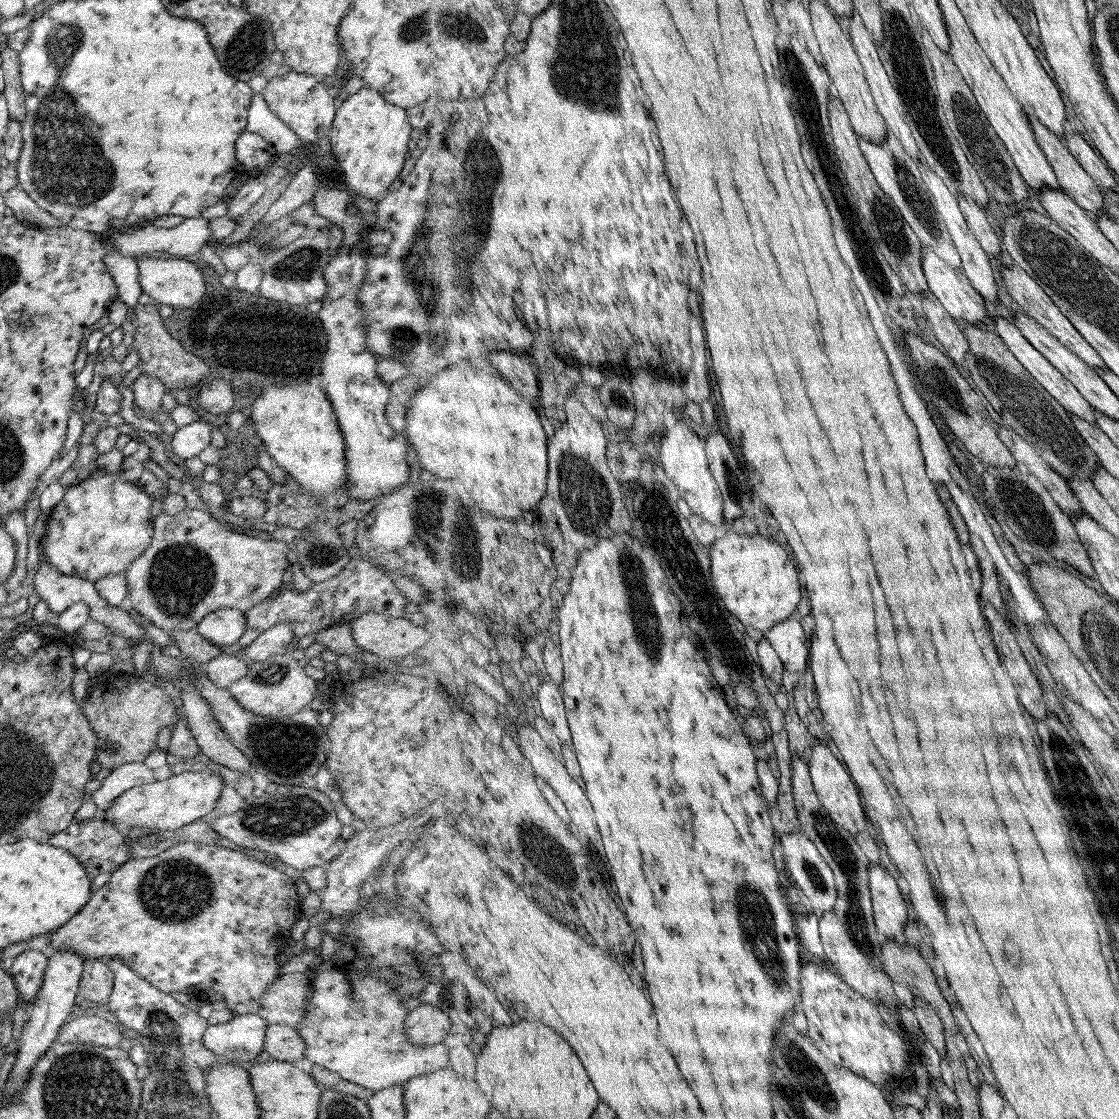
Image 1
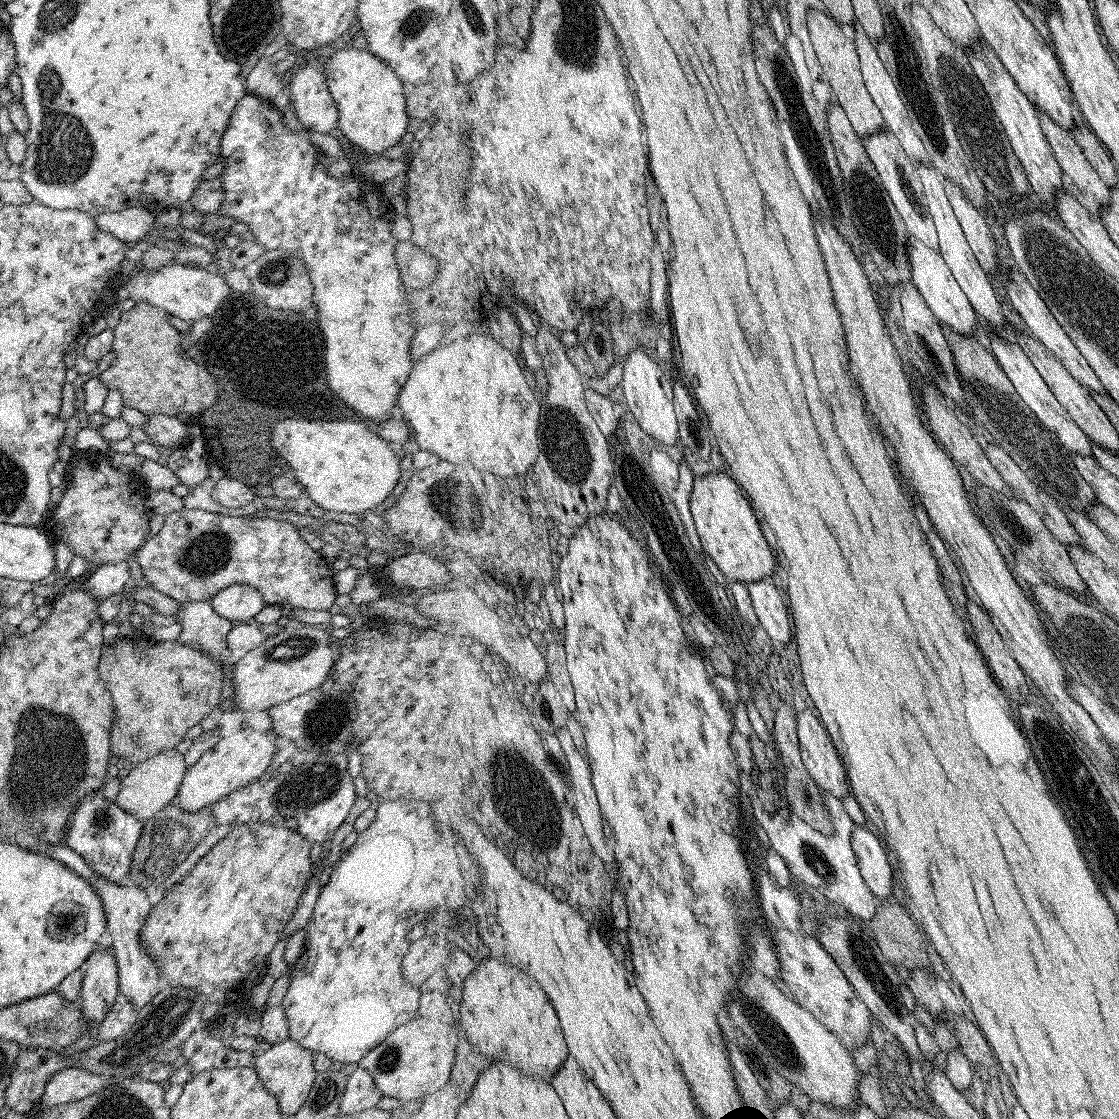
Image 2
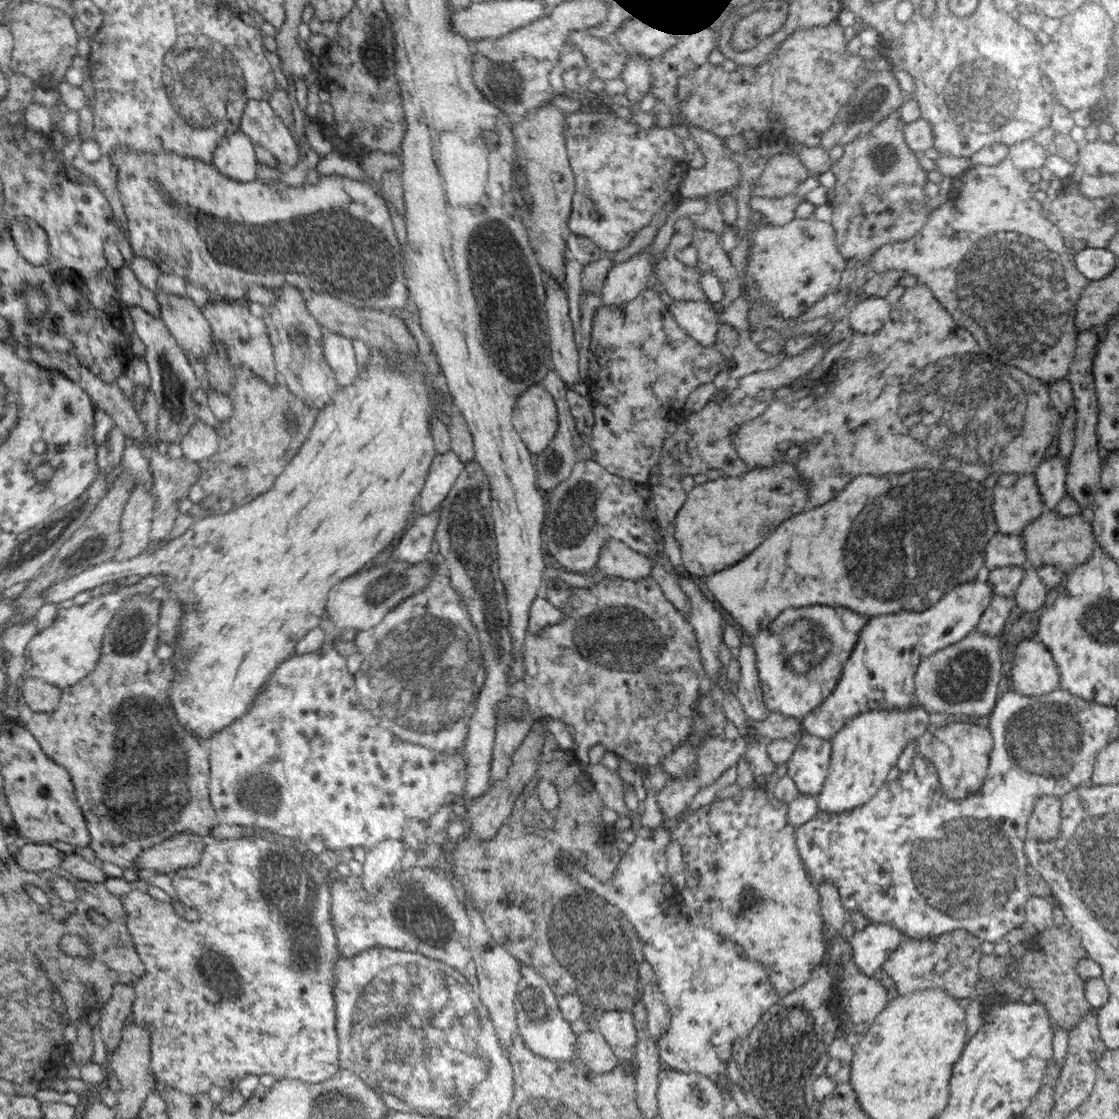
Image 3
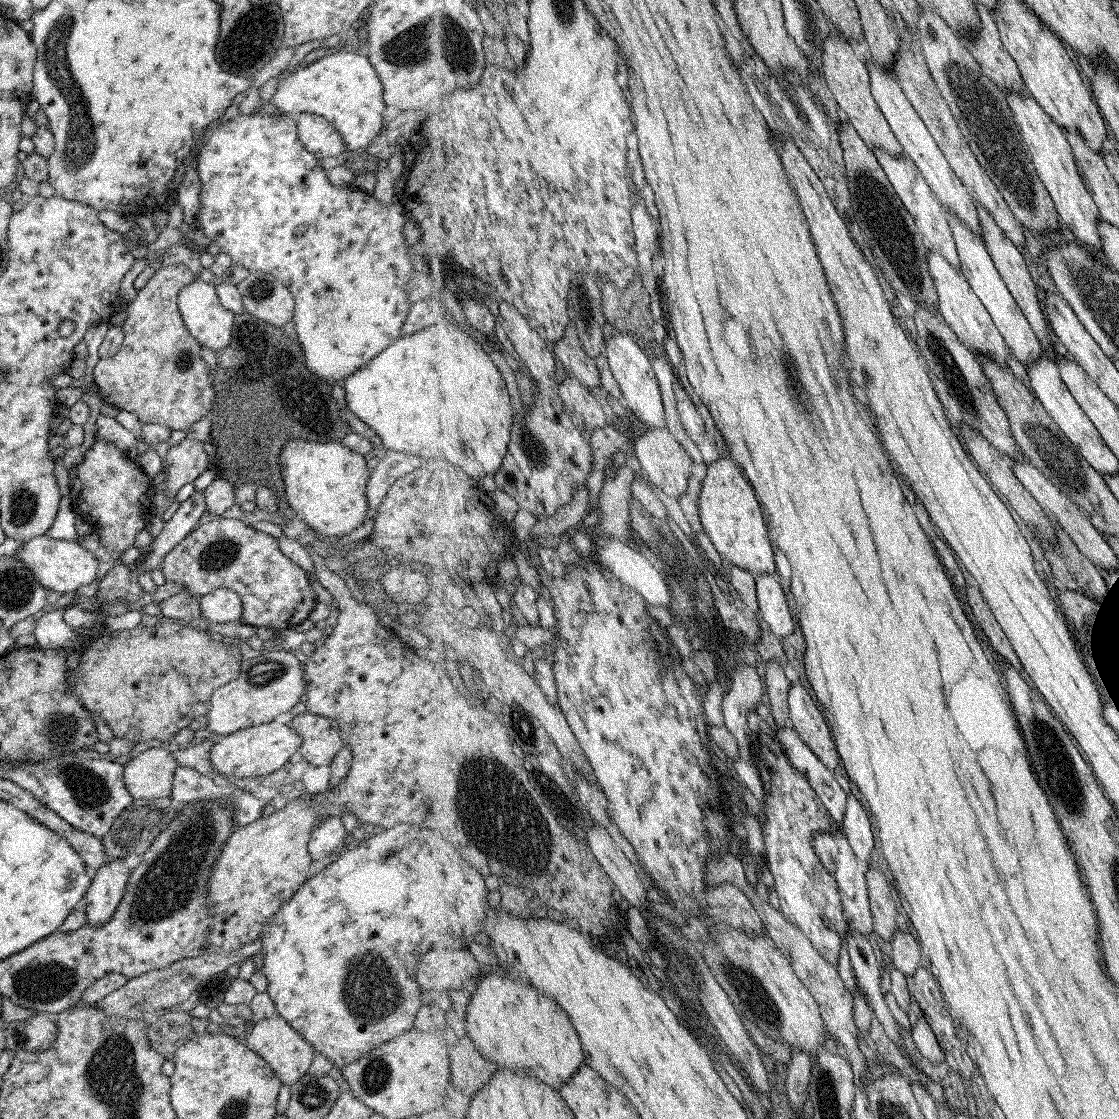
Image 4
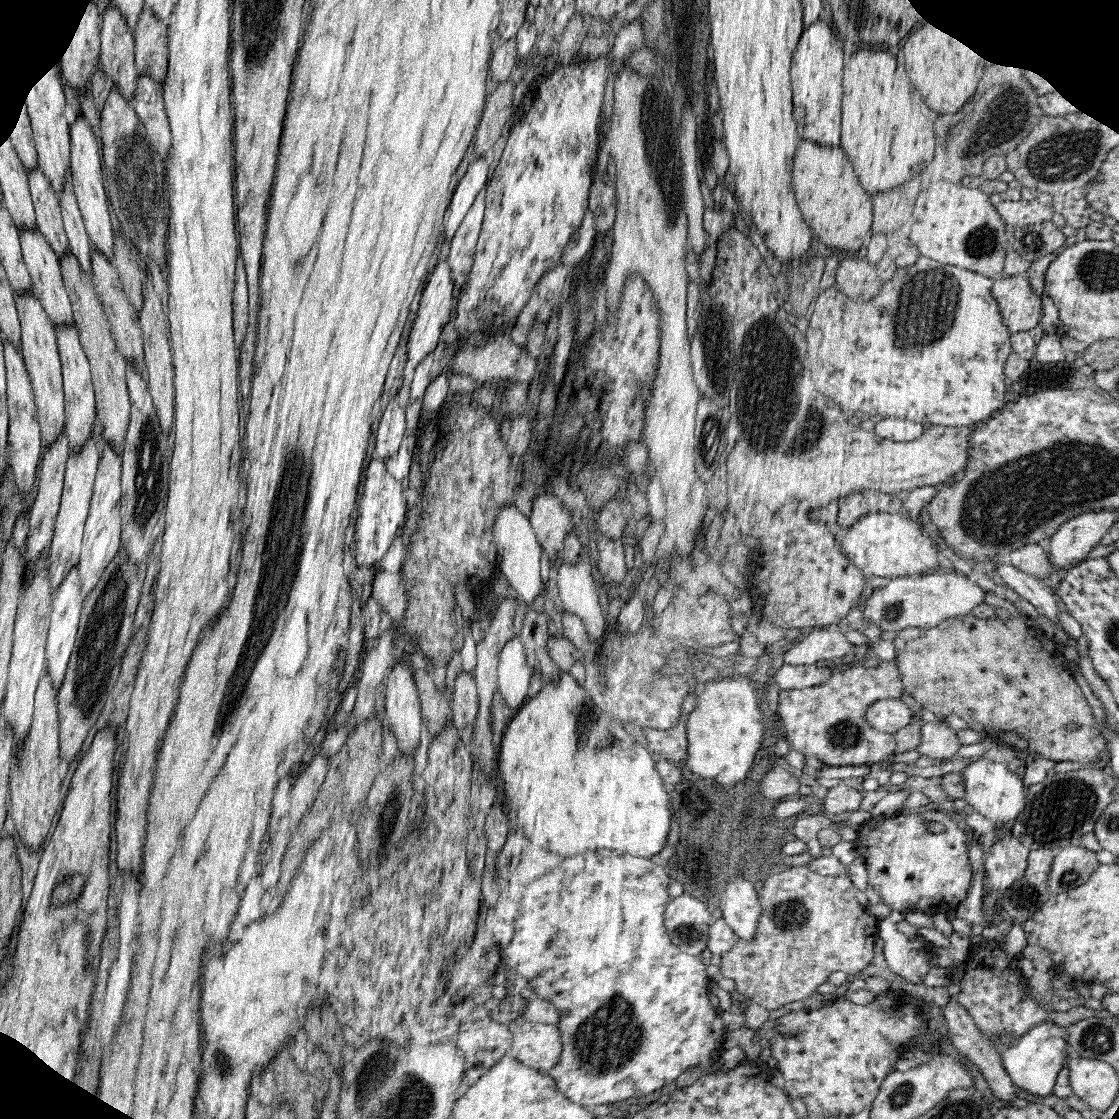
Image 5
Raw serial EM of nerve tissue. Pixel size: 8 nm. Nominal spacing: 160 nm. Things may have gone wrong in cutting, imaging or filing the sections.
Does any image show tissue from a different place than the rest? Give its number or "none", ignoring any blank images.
3

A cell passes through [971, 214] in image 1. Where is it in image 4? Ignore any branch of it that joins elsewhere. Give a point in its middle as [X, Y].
[1008, 258]

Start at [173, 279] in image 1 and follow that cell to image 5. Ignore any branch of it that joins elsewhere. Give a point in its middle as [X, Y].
[742, 909]

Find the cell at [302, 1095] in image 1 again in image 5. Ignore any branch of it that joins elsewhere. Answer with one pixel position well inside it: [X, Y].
[1021, 308]

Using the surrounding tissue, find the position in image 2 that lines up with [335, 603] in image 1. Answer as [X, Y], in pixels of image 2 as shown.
[366, 580]

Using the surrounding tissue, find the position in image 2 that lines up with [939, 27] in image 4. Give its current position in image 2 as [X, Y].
[922, 18]

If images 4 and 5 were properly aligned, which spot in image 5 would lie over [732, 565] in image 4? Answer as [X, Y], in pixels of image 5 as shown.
[406, 467]

